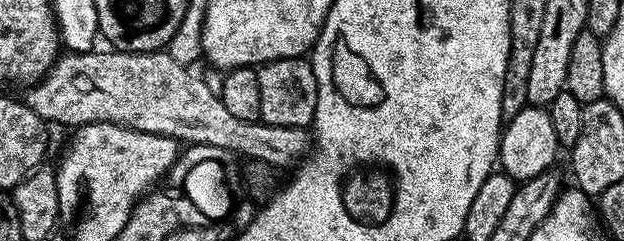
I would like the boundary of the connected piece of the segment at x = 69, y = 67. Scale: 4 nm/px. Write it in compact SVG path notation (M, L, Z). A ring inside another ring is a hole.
M99 50L60 54L47 74L26 88L27 107L33 109L33 113L37 113L37 117L48 124L64 123L70 129L78 129L87 123L120 123L123 127L133 127L136 131L167 135L170 139L180 140L187 145L213 145L217 149L230 151L236 157L269 161L269 165L276 169L294 168L312 146L313 139L306 127L269 125L262 121L241 121L241 117L233 117L233 113L229 113L229 109L225 109L219 99L216 88L210 87L205 80L198 79L185 64L178 63L170 55L170 50Z

